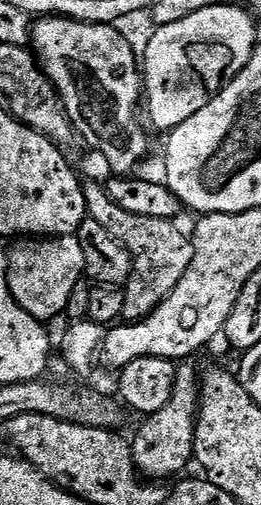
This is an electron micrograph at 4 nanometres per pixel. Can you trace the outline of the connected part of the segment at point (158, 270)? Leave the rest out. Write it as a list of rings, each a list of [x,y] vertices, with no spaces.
[[[87,180],[83,184],[86,200],[86,215],[101,223],[116,240],[130,253],[132,271],[125,283],[126,298],[122,308],[122,321],[143,321],[152,311],[156,311],[159,303],[184,279],[184,271],[188,271],[188,263],[192,263],[194,243],[177,229],[174,221],[164,219],[148,219],[148,215],[132,215],[132,211],[124,211],[124,207],[116,207],[108,195],[105,184],[97,185]]]

